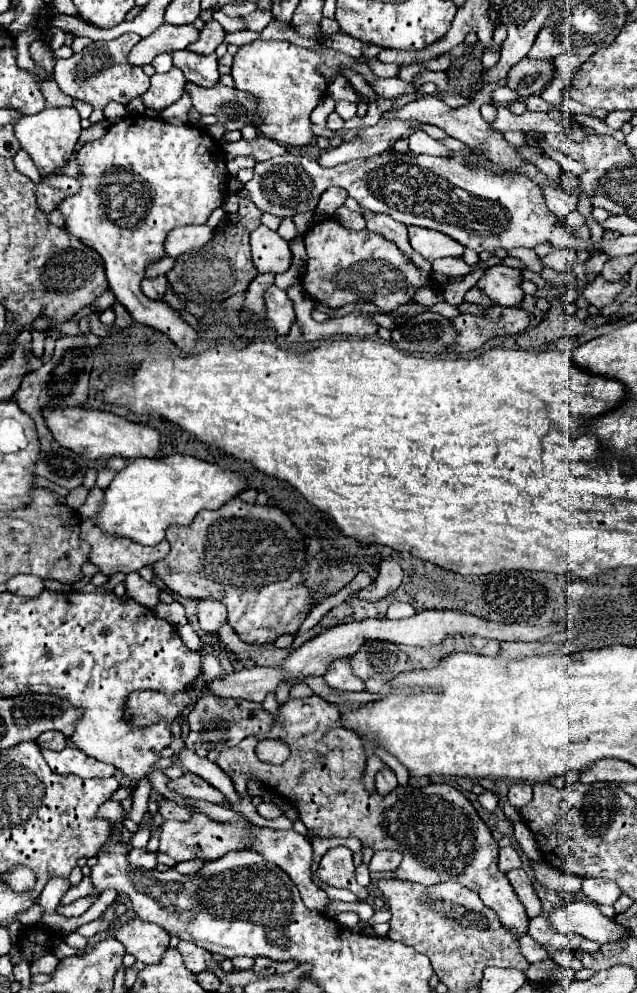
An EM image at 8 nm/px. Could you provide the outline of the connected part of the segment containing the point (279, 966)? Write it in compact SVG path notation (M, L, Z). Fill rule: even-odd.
M259 956L255 960L253 970L257 972L257 976L271 976L271 974L283 974L283 972L291 972L293 968L297 968L297 960L287 960L287 962L275 962L271 958L263 958Z

